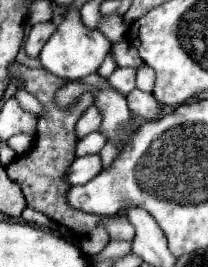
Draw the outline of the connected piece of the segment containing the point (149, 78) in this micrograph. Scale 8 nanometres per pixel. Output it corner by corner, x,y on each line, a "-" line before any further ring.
142,66
142,68
138,70
138,90
142,90
142,92
152,92
154,80
156,80
156,74
152,72
152,68

